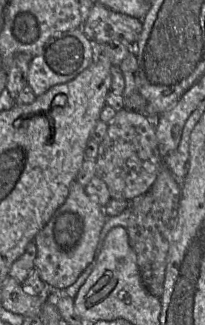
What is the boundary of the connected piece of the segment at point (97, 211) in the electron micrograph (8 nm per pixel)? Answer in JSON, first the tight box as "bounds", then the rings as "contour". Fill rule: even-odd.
{"bounds":[34,180,106,290],"contour":[[[74,180],[69,187],[69,194],[65,202],[56,210],[48,223],[34,238],[37,247],[35,268],[50,290],[65,290],[71,286],[93,261],[100,233],[106,219],[104,208],[87,195],[85,187],[79,184],[77,180]]]}

